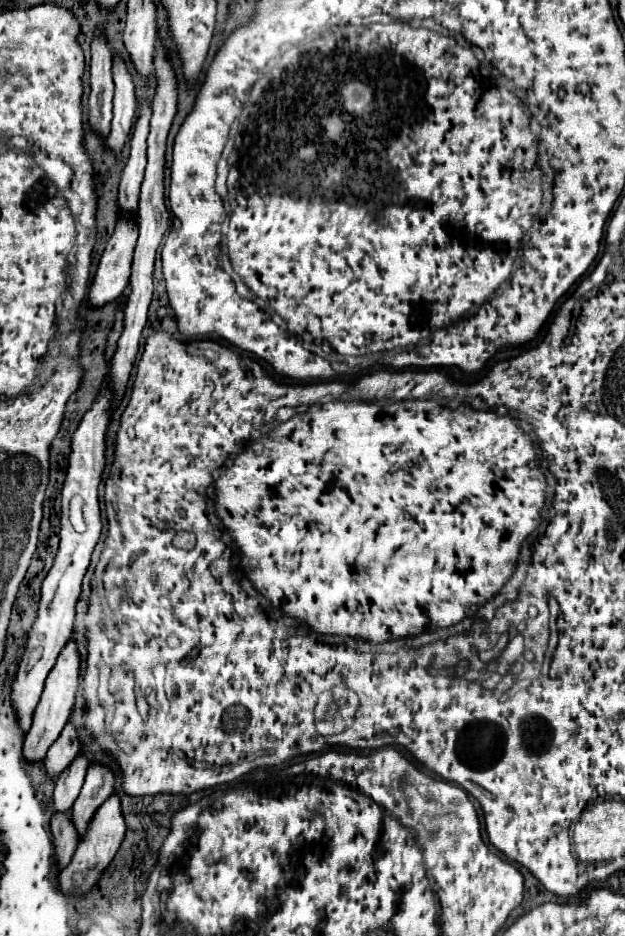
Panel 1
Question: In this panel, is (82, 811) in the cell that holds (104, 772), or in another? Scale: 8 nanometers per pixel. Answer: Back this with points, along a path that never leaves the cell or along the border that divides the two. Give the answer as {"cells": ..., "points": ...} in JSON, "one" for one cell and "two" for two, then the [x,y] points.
{"cells":"one","points":[[97,775]]}

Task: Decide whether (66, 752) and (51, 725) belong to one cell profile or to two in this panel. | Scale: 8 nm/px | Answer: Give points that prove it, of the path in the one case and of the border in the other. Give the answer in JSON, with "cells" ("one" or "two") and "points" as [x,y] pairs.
{"cells":"two","points":[[43,762],[48,749],[54,744],[56,739],[59,739],[64,727],[70,721]]}

